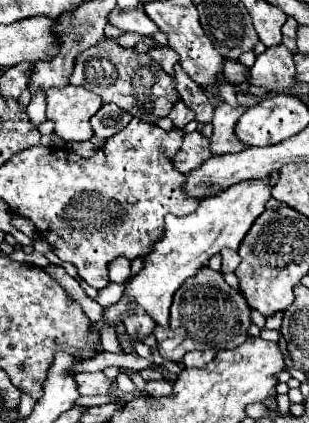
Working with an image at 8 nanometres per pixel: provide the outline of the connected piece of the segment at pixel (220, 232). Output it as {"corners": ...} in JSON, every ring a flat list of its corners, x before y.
{"corners":[[268,178,244,180,230,186,226,192,202,198,198,202,196,212,184,218,168,214,164,238,158,240,158,244,154,244,152,252,146,256,144,268,126,284,122,300,104,310,104,322,118,326,122,322,122,316,128,312,130,302,138,302,156,324,168,326,168,312,174,292,184,284,186,278,194,276,202,268,202,264,208,262,214,254,218,254,224,246,238,250,238,244,246,236,246,232,262,214,264,204,272,198,270,192,272,184]]}

